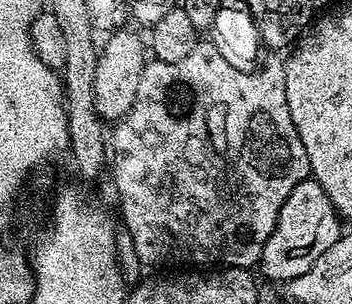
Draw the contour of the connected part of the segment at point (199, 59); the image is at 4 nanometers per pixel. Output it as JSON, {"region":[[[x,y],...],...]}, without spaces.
{"region":[[[208,40],[198,41],[195,48],[191,48],[191,53],[183,60],[175,60],[175,64],[158,62],[156,60],[146,61],[143,68],[143,76],[139,76],[139,89],[135,92],[135,104],[131,104],[131,112],[127,112],[125,118],[120,118],[112,127],[111,137],[107,142],[107,150],[111,155],[111,170],[113,166],[113,186],[117,189],[117,202],[121,205],[121,218],[123,228],[131,236],[131,244],[135,248],[135,256],[142,267],[145,266],[177,266],[173,268],[224,268],[227,266],[244,266],[253,268],[261,261],[263,244],[267,244],[267,236],[275,230],[275,220],[279,218],[279,208],[283,208],[283,200],[291,196],[291,188],[299,184],[304,178],[310,177],[309,161],[307,160],[307,148],[303,148],[303,140],[299,140],[299,132],[295,128],[295,120],[291,120],[291,108],[287,108],[287,80],[285,79],[285,64],[280,57],[273,58],[270,62],[262,61],[260,65],[251,70],[240,70],[231,68],[223,56],[219,56],[219,48],[215,48]]]}

